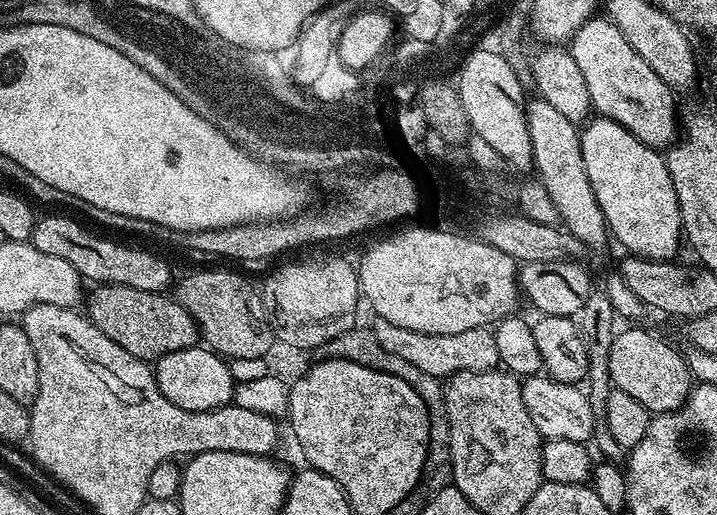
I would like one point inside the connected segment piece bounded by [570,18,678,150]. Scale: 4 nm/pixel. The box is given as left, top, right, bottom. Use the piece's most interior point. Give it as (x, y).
(622, 88)

